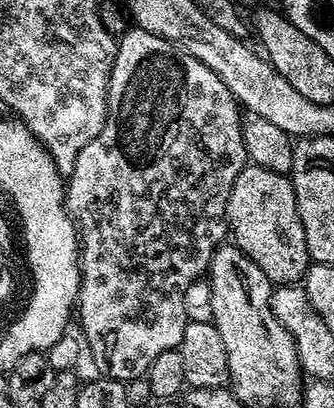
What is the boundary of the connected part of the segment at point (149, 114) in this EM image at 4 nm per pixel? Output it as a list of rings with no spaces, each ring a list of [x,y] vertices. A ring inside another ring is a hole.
[[[135,26],[129,27],[128,31],[119,37],[112,77],[108,83],[108,113],[104,125],[98,138],[94,138],[90,146],[82,146],[82,154],[78,154],[78,162],[74,162],[74,170],[66,180],[66,207],[72,215],[78,237],[80,262],[78,320],[80,316],[80,324],[84,327],[83,339],[86,341],[87,351],[88,348],[92,351],[92,360],[100,371],[97,373],[103,374],[107,379],[121,382],[136,380],[139,376],[141,379],[147,373],[150,362],[158,358],[158,354],[166,354],[166,350],[171,348],[179,349],[184,328],[189,321],[184,301],[186,290],[195,280],[201,279],[209,271],[212,256],[229,235],[226,206],[230,190],[234,186],[234,178],[238,178],[248,160],[242,138],[241,119],[241,105],[237,104],[226,82],[222,82],[222,78],[218,78],[218,74],[214,74],[210,66],[198,62],[198,58],[194,58],[183,48],[177,48],[166,38],[155,36]]]

